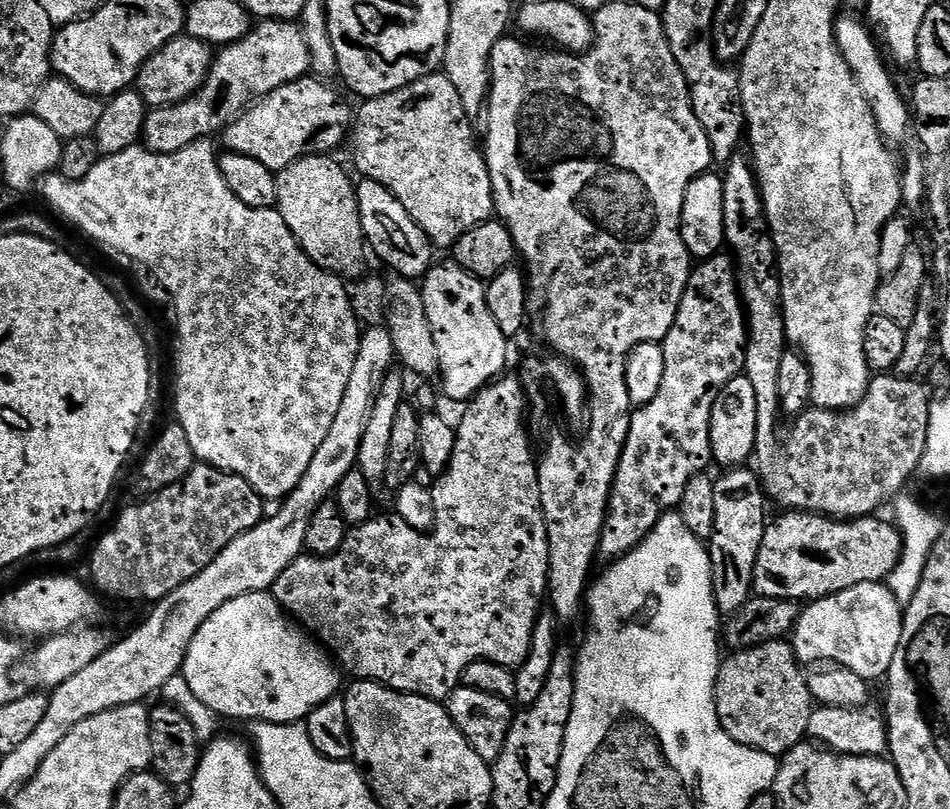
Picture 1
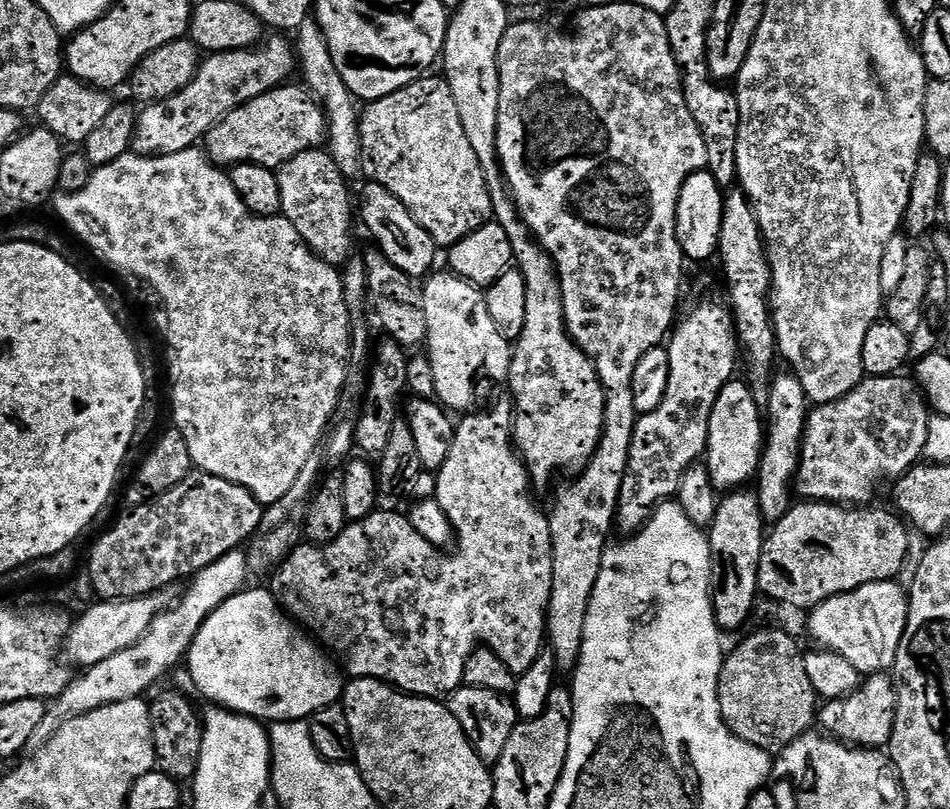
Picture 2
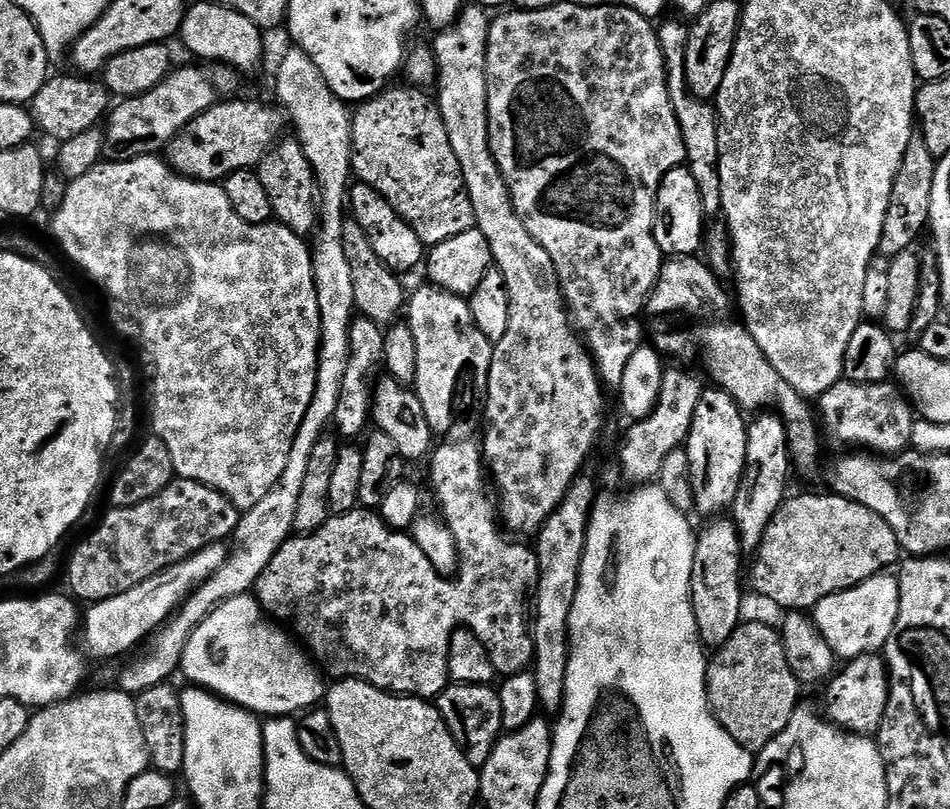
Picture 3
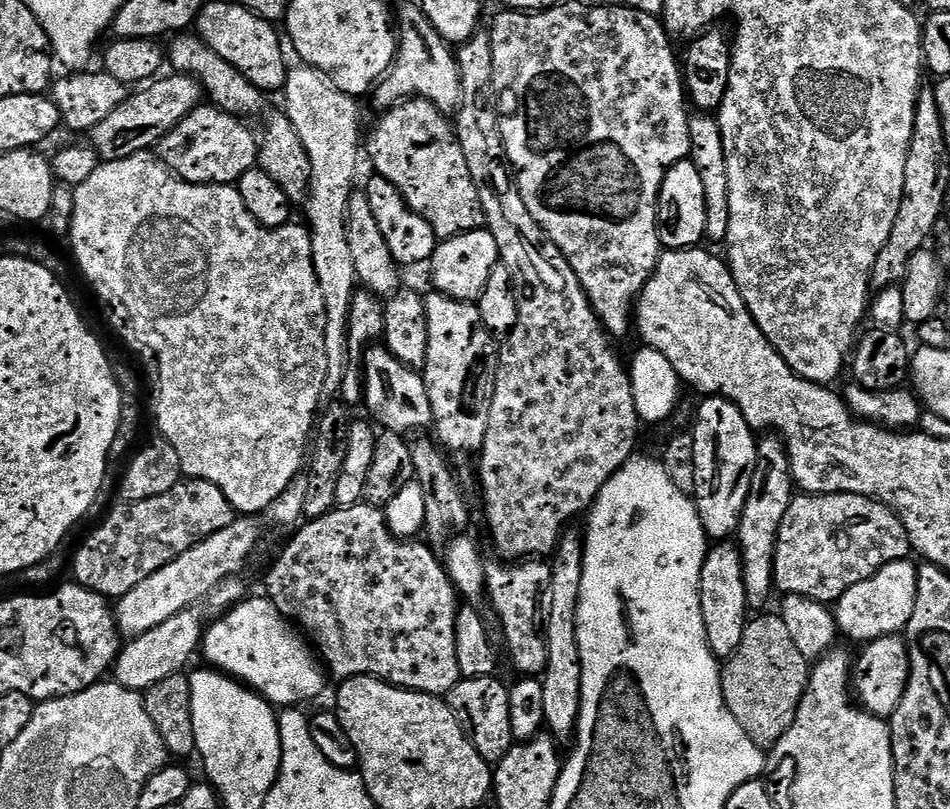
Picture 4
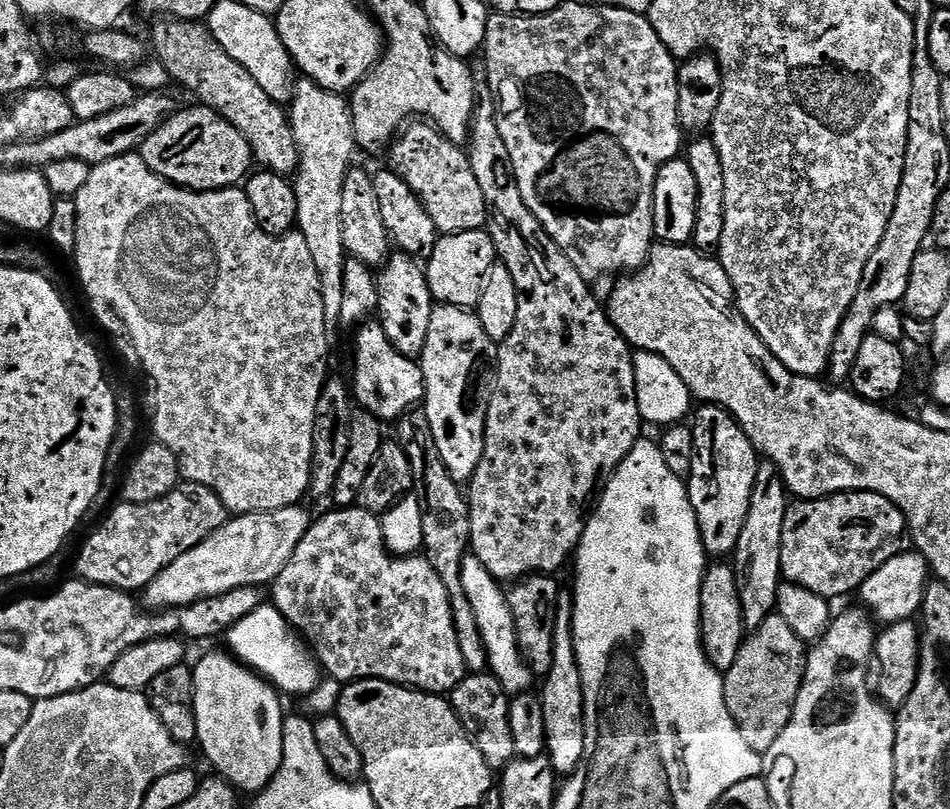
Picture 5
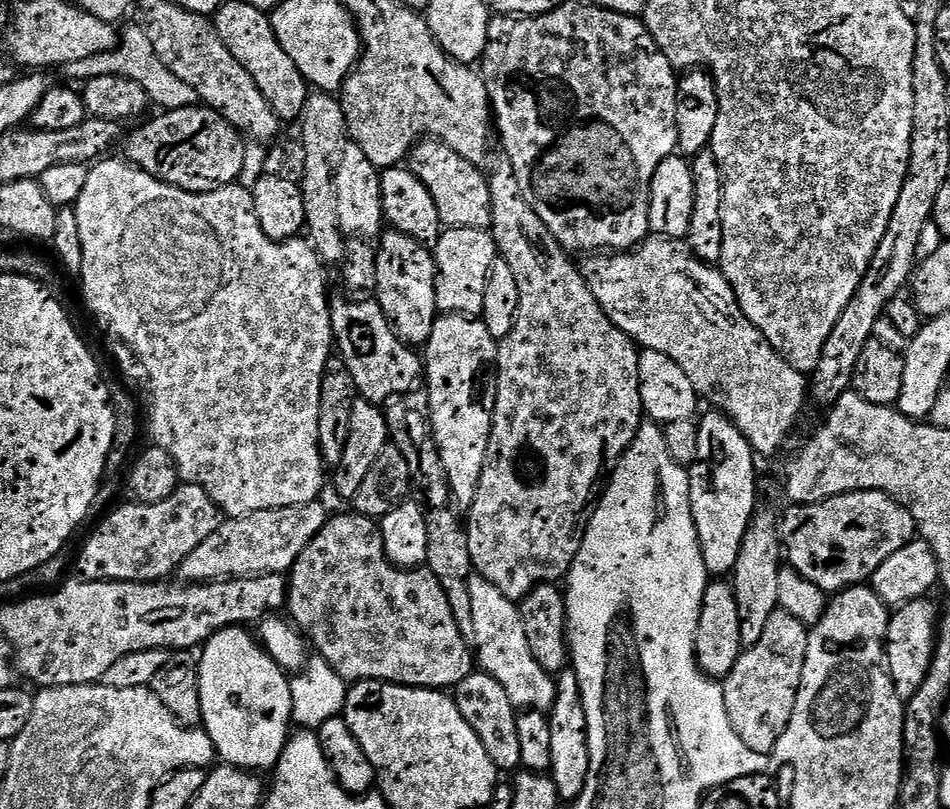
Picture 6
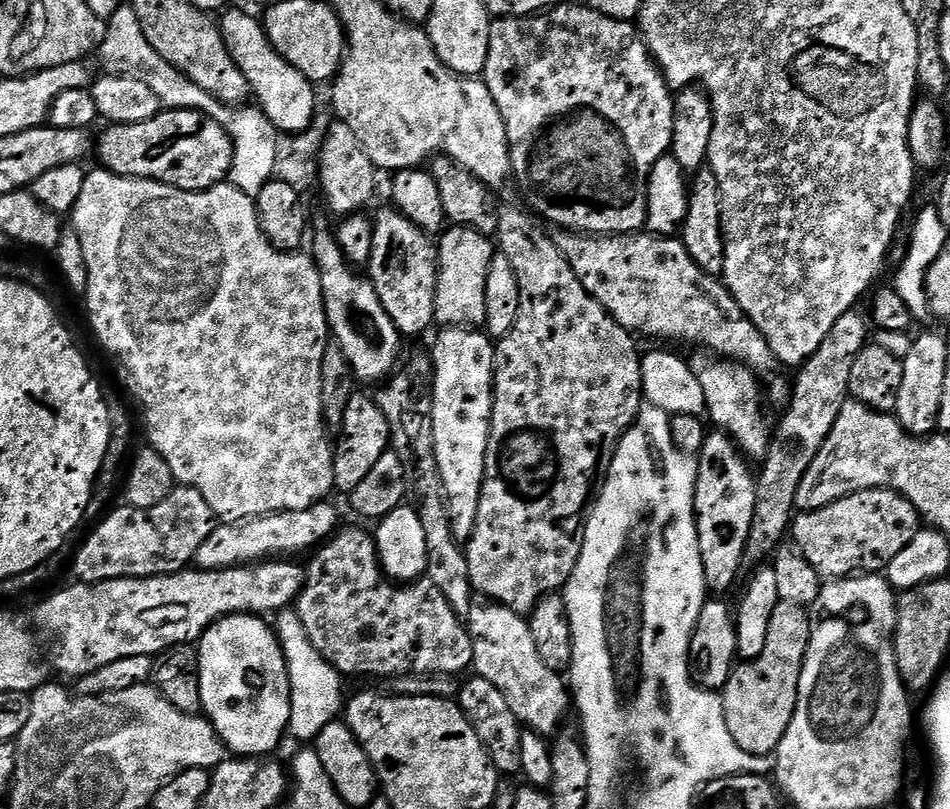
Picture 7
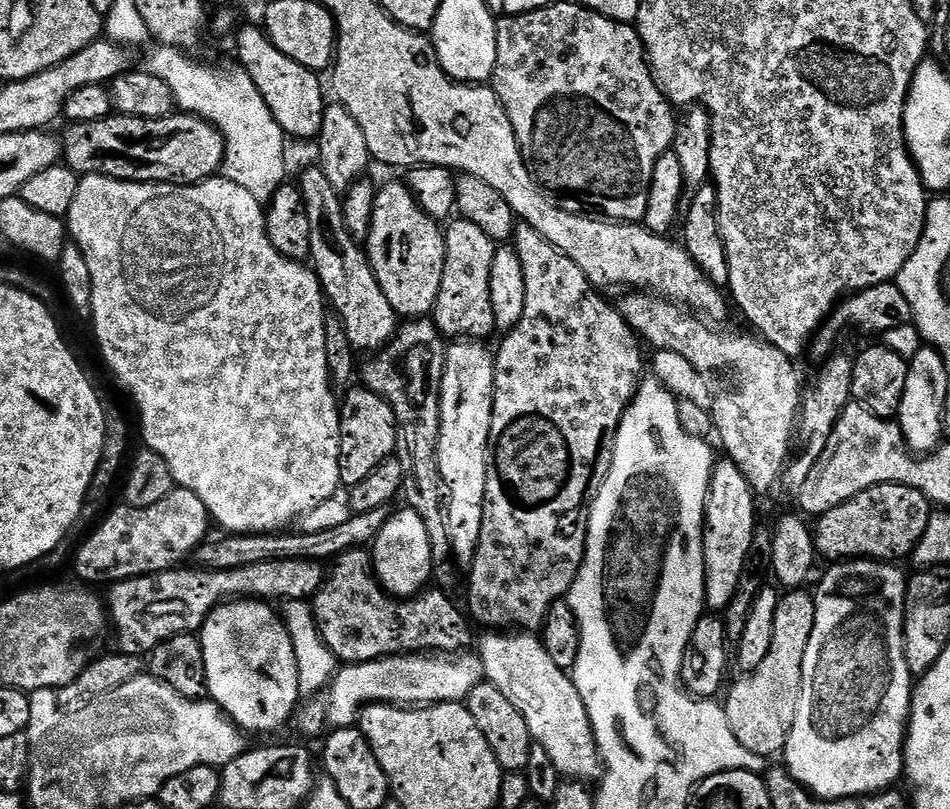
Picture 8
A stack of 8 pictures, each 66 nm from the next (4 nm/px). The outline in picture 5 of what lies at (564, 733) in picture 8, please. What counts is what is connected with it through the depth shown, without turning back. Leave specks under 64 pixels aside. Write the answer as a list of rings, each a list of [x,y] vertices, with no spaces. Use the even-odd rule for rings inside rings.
[[[469,554],[463,560],[462,586],[465,587],[466,596],[473,607],[474,618],[477,619],[478,632],[487,654],[487,669],[502,682],[502,688],[509,694],[529,693],[533,689],[532,684],[536,682],[536,677],[525,663],[517,644],[513,611],[510,610],[507,593],[501,590],[501,583],[493,578],[476,556]]]

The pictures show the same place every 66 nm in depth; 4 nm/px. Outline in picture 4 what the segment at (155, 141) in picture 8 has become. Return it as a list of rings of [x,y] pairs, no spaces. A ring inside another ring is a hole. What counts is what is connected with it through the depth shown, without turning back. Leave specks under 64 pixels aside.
[[[201,106],[184,118],[170,134],[166,134],[154,152],[181,180],[191,184],[235,185],[242,174],[257,167],[260,144],[258,137],[246,125],[241,117],[232,116],[218,107]]]

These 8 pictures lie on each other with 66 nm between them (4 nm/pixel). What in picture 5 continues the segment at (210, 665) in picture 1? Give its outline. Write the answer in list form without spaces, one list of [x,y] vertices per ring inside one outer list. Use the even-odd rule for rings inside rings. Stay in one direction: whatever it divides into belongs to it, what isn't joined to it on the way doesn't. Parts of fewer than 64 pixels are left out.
[[[265,602],[258,610],[254,610],[254,614],[246,614],[246,618],[242,618],[234,627],[228,629],[226,639],[231,655],[240,663],[247,664],[259,676],[263,676],[281,693],[289,692],[292,696],[304,698],[320,684],[322,669],[315,652],[271,603]]]

